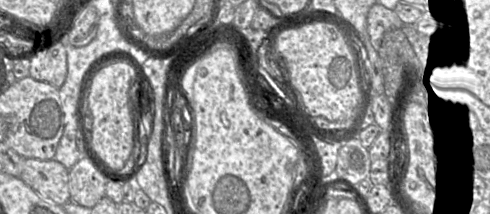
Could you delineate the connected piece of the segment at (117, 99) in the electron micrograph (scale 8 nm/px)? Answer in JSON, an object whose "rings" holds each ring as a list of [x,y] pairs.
{"rings":[[[117,62],[102,68],[93,78],[87,97],[88,116],[85,124],[89,130],[91,146],[96,154],[113,169],[123,169],[135,146],[134,111],[139,109],[142,82],[134,67]]]}

